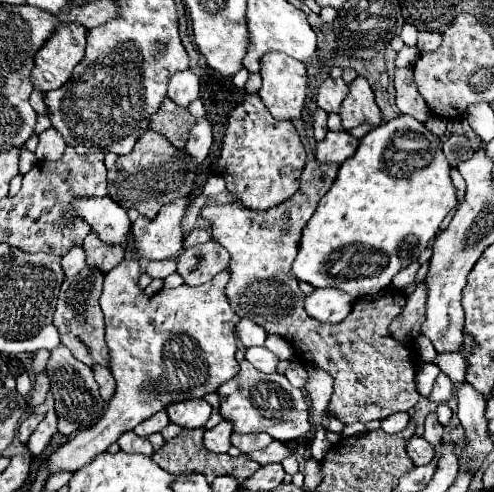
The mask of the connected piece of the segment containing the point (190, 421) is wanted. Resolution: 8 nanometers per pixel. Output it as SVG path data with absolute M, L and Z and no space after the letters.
M191 399L191 401L183 401L183 403L173 403L167 407L169 419L185 429L205 427L205 423L211 417L211 411L213 409L205 399Z

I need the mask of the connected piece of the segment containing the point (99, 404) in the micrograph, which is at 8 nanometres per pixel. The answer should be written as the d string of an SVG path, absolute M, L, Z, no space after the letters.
M59 345L55 351L51 351L47 371L51 371L51 391L55 395L55 411L59 417L59 433L73 435L77 431L83 431L83 429L89 429L91 425L95 425L95 421L99 421L99 417L105 411L105 401L99 393L97 381L93 379L91 367L77 361L67 347Z

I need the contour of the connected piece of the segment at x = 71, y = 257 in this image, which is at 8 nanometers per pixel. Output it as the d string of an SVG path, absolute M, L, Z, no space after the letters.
M77 245L77 247L71 247L69 253L63 257L61 261L61 267L65 271L67 277L73 277L79 273L79 269L83 269L85 265L85 253L83 253L83 245Z

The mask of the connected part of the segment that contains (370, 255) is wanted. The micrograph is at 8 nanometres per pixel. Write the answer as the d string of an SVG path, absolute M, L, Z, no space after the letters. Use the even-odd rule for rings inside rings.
M399 115L399 117L395 117L395 119L387 121L387 123L383 123L383 125L375 127L375 129L371 129L371 131L361 139L361 143L359 143L355 155L349 157L349 159L341 165L333 187L329 189L329 193L323 195L323 199L319 201L317 211L313 213L311 221L309 221L307 227L303 229L303 237L301 237L301 243L299 243L299 253L297 253L297 259L295 259L295 263L293 263L293 273L295 273L295 277L297 277L299 281L307 281L307 283L311 283L313 287L337 287L337 289L341 289L341 291L345 291L345 293L349 293L349 295L353 295L353 297L375 295L375 293L387 289L387 287L391 285L391 279L393 279L405 265L409 265L411 261L417 259L417 249L419 249L419 253L421 253L421 251L429 245L429 241L435 239L435 235L439 233L441 221L443 221L445 215L455 207L455 203L457 203L457 195L455 195L455 187L453 187L453 181L451 181L451 167L449 167L449 163L447 163L447 159L445 159L445 155L443 155L439 137L433 135L423 123L415 121L413 117ZM407 149L415 149L415 153L407 153L407 159L405 159L405 165L407 165L407 161L413 159L411 171L405 171L405 169L401 167L401 157L405 157L405 155L401 155L401 153L391 153L391 151L407 151Z

